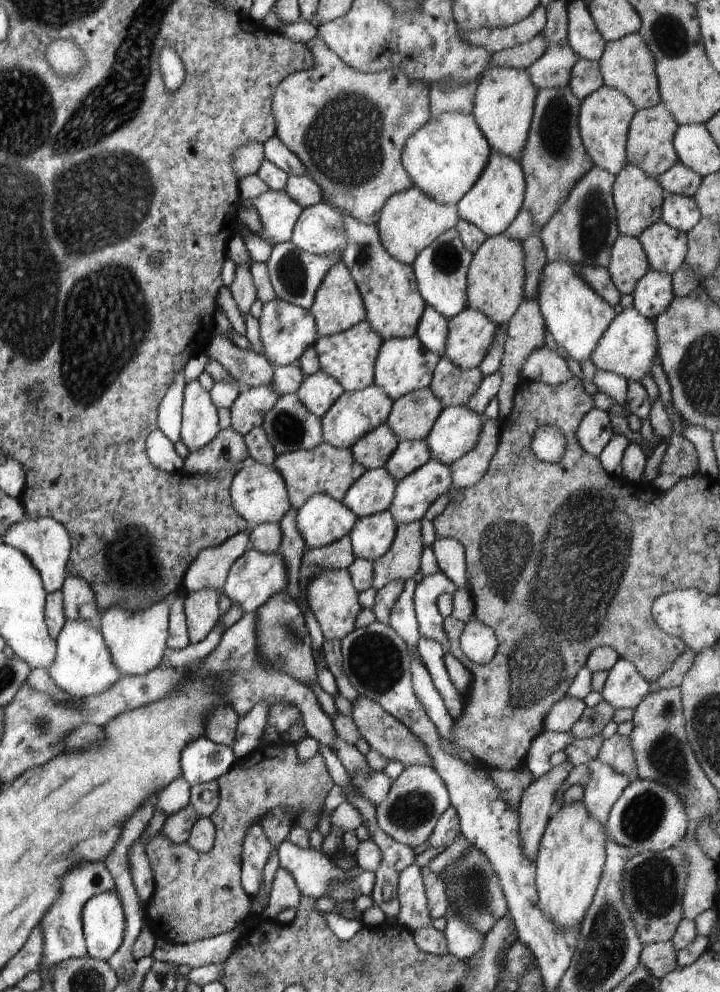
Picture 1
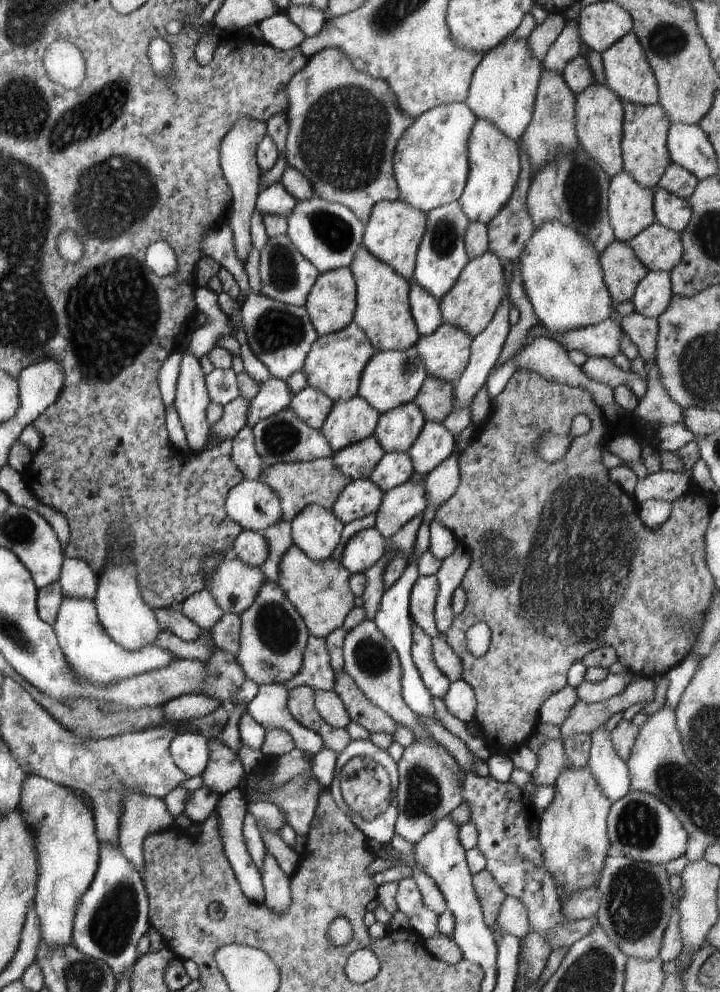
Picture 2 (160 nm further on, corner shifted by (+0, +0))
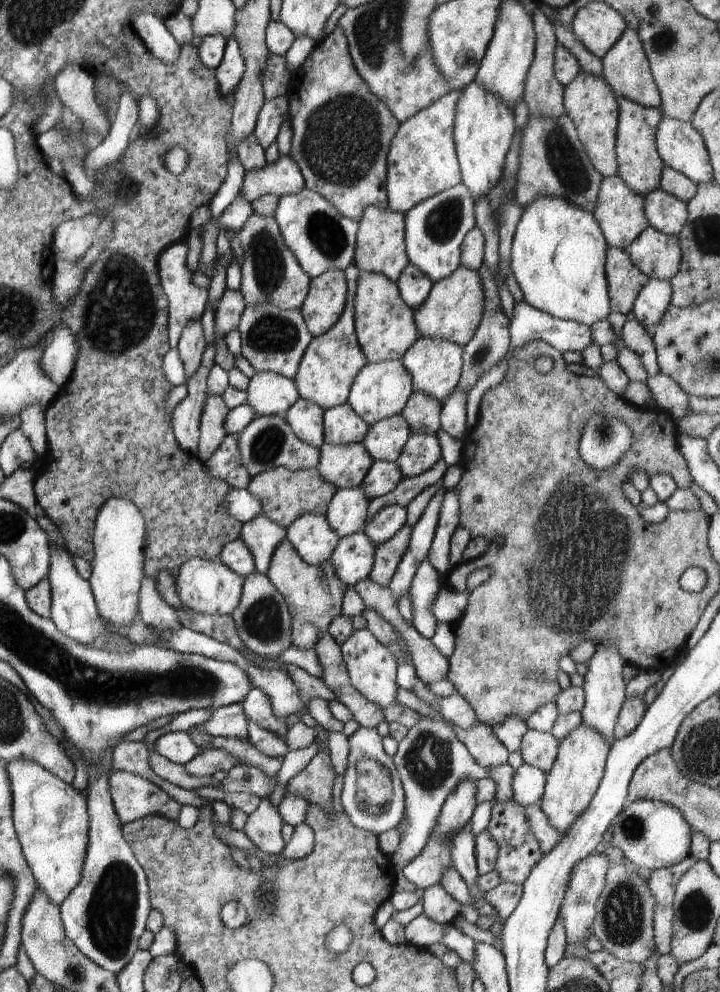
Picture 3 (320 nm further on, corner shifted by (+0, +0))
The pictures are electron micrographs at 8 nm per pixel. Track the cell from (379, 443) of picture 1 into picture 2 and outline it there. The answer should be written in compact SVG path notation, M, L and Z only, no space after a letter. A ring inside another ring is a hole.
M372 436L334 453L332 462L340 472L344 472L344 476L350 476L352 481L369 479L385 454L376 436Z

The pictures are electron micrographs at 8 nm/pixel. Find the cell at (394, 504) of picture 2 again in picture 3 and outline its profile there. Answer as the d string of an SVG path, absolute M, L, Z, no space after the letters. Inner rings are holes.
M392 505L377 512L369 518L364 527L364 534L377 549L388 542L407 523L407 510Z

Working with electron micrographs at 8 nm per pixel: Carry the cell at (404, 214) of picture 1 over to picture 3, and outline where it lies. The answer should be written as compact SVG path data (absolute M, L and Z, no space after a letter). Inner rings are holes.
M366 207L359 220L353 263L360 271L380 273L397 282L409 262L405 243L405 216L392 210Z

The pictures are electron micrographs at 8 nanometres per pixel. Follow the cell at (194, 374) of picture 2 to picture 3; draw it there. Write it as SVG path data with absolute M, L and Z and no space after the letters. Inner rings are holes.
M200 319L188 322L180 335L177 349L182 359L187 380L199 369L201 356L205 347L204 331Z

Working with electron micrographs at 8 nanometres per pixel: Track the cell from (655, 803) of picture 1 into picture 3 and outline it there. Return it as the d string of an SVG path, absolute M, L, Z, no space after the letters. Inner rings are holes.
M644 799L624 807L612 828L611 849L620 852L634 868L647 874L653 870L678 864L689 855L691 826L674 806Z

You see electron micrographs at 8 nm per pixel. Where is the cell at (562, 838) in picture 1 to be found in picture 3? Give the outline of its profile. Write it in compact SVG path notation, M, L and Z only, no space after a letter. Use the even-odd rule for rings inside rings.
M578 724L559 740L553 767L545 775L546 786L538 806L546 815L550 826L560 834L567 833L577 816L583 815L600 786L609 751L609 740L592 727Z

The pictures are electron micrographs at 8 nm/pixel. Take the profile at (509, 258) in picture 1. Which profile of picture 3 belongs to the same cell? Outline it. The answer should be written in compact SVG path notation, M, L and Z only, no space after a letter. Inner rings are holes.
M460 265L448 278L434 283L425 303L413 311L413 319L419 336L440 337L464 349L476 334L482 311L483 286L478 271Z

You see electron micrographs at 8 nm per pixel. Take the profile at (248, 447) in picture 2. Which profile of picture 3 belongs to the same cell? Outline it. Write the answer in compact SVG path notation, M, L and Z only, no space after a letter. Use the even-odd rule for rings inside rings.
M239 434L226 435L217 449L205 458L202 464L211 473L212 478L227 482L230 488L246 489L251 476L240 462L237 440Z

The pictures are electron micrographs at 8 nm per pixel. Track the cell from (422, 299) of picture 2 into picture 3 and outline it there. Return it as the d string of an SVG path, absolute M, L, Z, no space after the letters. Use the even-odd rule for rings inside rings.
M408 263L397 280L401 299L417 311L428 298L433 280L430 280L414 263Z

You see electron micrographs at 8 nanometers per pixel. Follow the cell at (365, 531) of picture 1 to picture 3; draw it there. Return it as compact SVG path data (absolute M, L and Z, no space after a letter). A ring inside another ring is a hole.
M364 532L341 538L330 558L336 576L346 586L354 586L368 579L373 567L375 550Z

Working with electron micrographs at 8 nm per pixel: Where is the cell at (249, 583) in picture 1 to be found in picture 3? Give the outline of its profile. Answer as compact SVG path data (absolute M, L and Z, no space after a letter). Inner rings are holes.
M191 558L177 569L176 592L183 605L190 611L205 615L231 615L238 606L243 578L220 561Z

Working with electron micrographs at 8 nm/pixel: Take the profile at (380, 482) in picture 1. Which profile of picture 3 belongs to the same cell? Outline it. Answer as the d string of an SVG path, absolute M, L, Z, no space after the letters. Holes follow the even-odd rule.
M359 487L338 489L331 498L325 517L340 540L348 535L363 532L368 507L369 500Z

